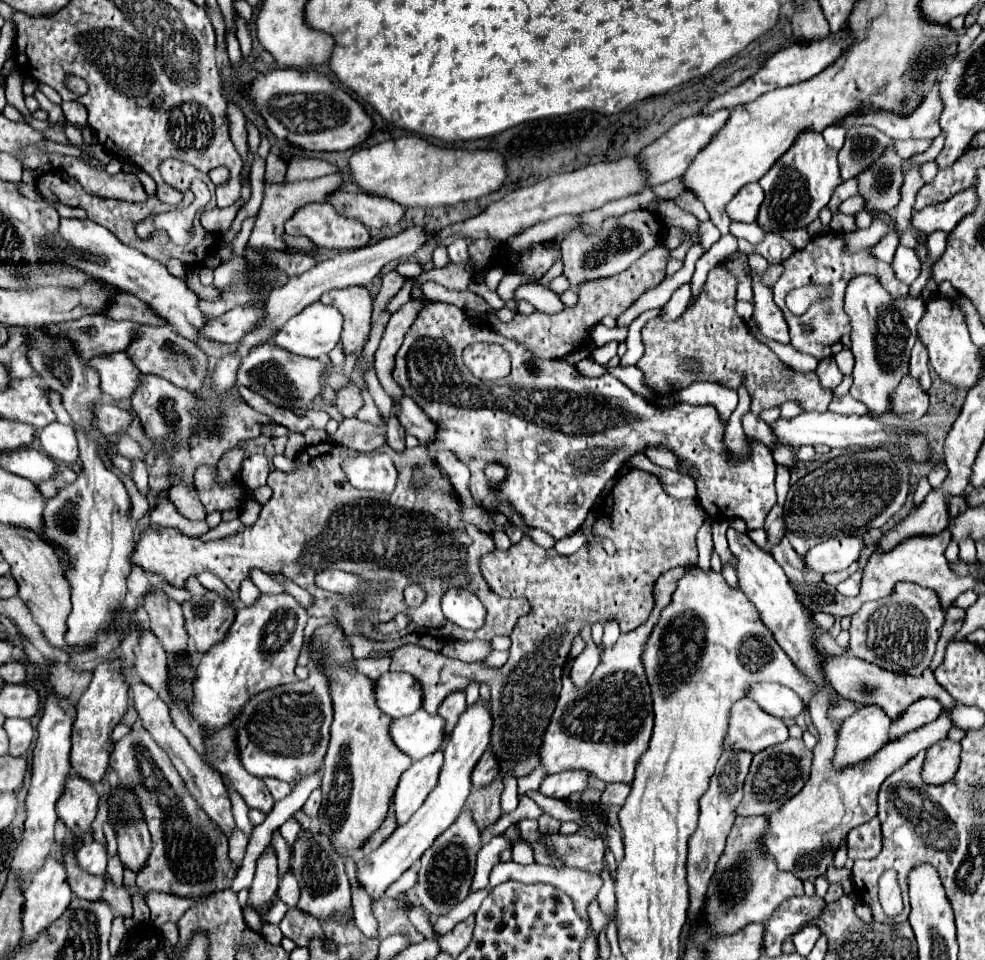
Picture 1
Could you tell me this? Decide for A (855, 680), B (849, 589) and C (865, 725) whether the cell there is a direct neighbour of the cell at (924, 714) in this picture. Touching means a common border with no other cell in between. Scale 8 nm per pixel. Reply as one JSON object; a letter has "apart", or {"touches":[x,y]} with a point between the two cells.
{"A":{"touches":[916,700]},"B":"apart","C":{"touches":[889,729]}}

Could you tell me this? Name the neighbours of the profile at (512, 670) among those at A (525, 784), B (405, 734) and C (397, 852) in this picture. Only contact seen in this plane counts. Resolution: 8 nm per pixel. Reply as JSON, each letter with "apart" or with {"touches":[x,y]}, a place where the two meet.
{"A":{"touches":[528,772]},"B":{"touches":[429,711]},"C":{"touches":[492,724]}}

